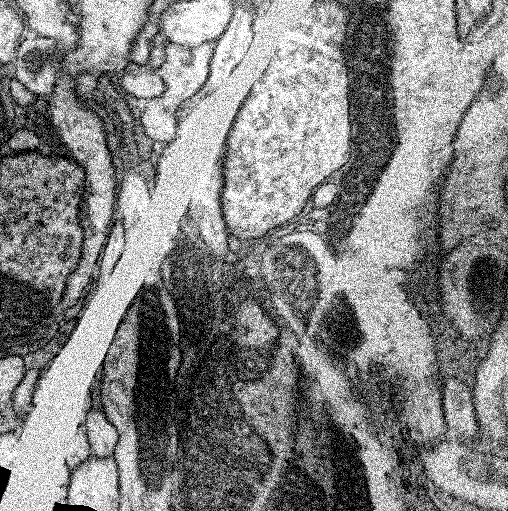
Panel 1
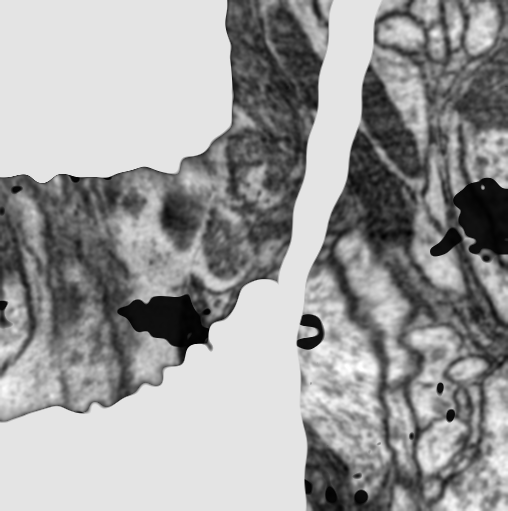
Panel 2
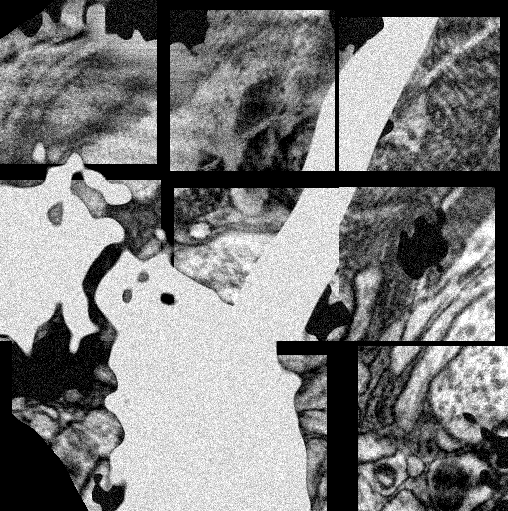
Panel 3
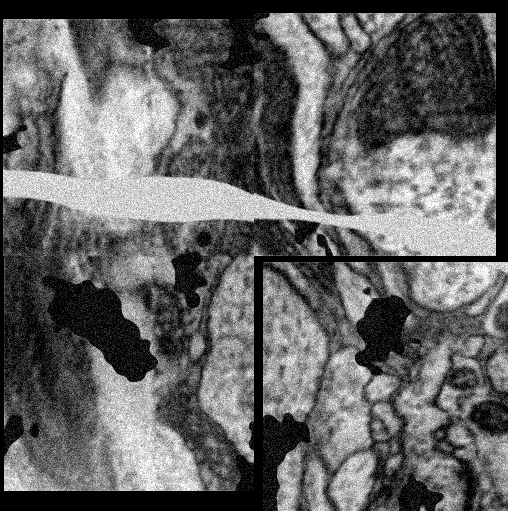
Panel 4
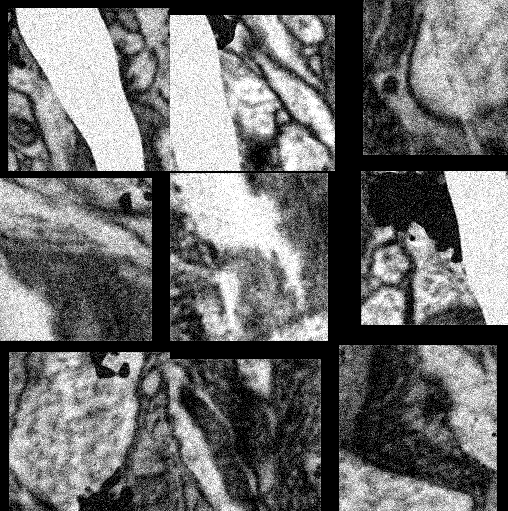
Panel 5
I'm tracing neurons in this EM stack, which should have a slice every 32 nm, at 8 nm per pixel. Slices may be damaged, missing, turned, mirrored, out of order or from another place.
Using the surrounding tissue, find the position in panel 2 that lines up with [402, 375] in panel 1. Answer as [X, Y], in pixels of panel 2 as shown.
[112, 194]

